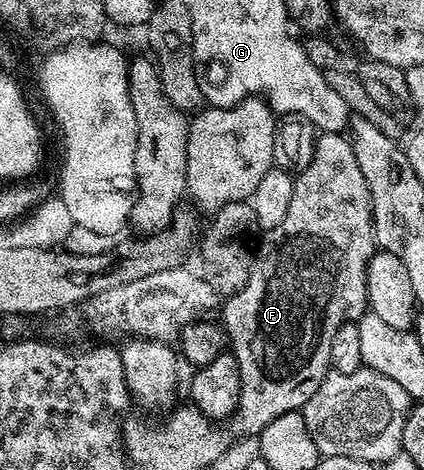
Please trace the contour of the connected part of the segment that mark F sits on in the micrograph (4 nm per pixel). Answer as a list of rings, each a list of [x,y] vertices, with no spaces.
[[[319,133],[315,139],[315,150],[309,167],[305,167],[305,171],[295,177],[293,203],[289,203],[289,215],[285,215],[285,219],[281,219],[281,223],[277,227],[268,229],[262,234],[261,240],[254,250],[252,269],[249,271],[249,279],[245,283],[244,289],[228,296],[221,305],[221,313],[223,309],[221,324],[227,335],[230,352],[235,354],[241,371],[239,404],[235,406],[229,418],[233,432],[259,434],[265,427],[269,427],[269,423],[273,423],[273,419],[277,419],[277,415],[302,410],[303,404],[310,399],[313,391],[317,391],[317,387],[321,387],[321,383],[327,378],[331,369],[329,343],[333,343],[333,335],[337,331],[337,327],[341,327],[346,321],[358,322],[359,318],[368,312],[367,265],[375,252],[377,252],[377,246],[375,244],[375,220],[371,210],[371,192],[365,183],[365,175],[361,175],[361,167],[357,167],[357,155],[353,151],[350,140],[343,133]]]

